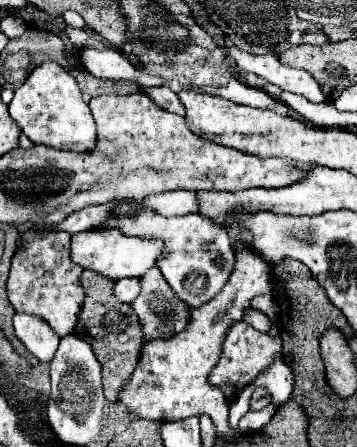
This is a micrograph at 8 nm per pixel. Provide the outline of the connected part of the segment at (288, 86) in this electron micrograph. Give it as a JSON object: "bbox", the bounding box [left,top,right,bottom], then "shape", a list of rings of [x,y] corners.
{"bbox":[227,40,325,102],"shape":[[[227,40],[227,48],[229,54],[235,58],[237,66],[245,72],[253,72],[261,78],[265,78],[267,82],[279,86],[281,90],[293,92],[293,94],[301,94],[305,96],[309,102],[323,102],[325,96],[317,84],[317,80],[299,68],[289,68],[283,66],[275,54],[265,54],[265,56],[253,56],[247,52],[241,52],[239,48],[233,46],[233,42]]]}

